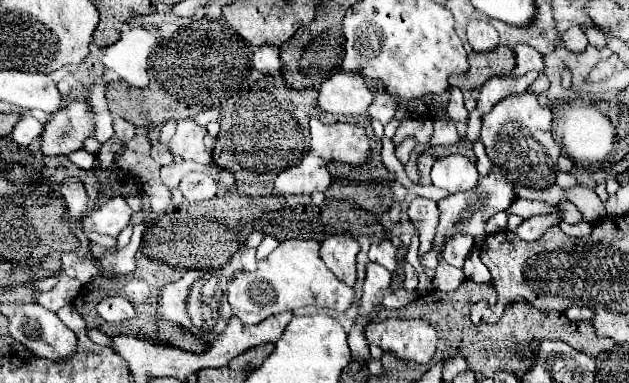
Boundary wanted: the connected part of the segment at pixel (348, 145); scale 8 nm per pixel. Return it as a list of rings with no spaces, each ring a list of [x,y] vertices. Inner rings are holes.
[[[310,119],[310,149],[306,153],[306,157],[298,163],[298,165],[292,165],[284,171],[278,173],[274,185],[276,185],[276,191],[280,195],[286,195],[286,193],[292,193],[292,195],[312,195],[316,191],[326,191],[328,185],[332,183],[330,179],[330,171],[328,171],[328,163],[332,161],[342,161],[346,165],[364,165],[368,163],[370,159],[370,147],[366,143],[366,133],[356,127],[354,123],[322,123],[320,119]]]

